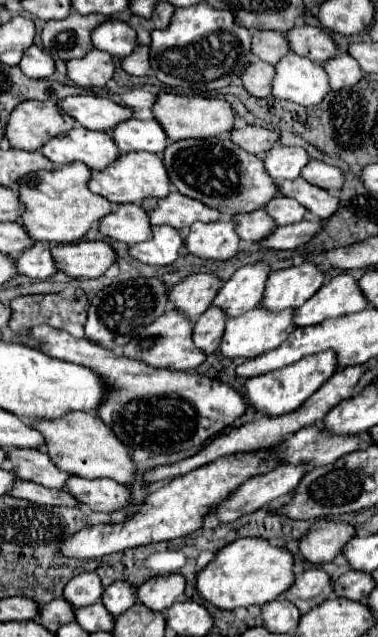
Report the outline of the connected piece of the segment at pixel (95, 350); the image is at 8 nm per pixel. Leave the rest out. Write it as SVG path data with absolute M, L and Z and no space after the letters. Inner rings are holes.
M33 327L27 333L31 339L45 343L45 353L51 357L61 357L85 365L99 373L111 387L105 403L99 407L97 415L113 429L113 433L131 449L145 449L145 437L149 451L181 451L205 445L211 437L225 431L233 421L237 421L245 409L247 399L231 385L189 371L169 371L143 365L141 361L131 361L129 357L115 355L101 345L87 339L75 339L67 331L57 331L53 327Z

